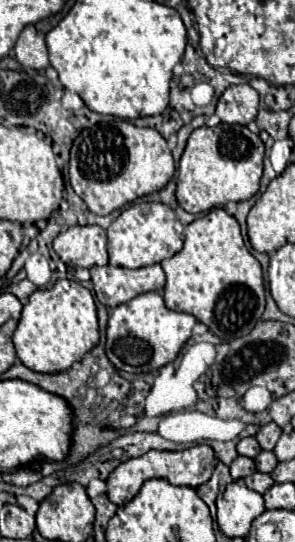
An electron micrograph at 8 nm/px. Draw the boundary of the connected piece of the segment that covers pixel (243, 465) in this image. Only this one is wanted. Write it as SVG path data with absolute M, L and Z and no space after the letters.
M238 456L232 464L230 464L230 474L234 480L240 480L240 478L246 478L250 474L256 472L256 466L254 466L254 460L252 458L246 458L246 456Z

